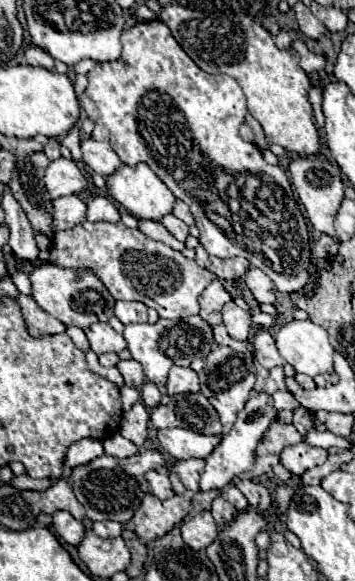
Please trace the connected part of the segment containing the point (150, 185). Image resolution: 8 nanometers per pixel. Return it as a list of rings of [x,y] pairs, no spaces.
[[[136,164],[136,166],[120,166],[114,174],[106,176],[106,188],[112,200],[116,200],[126,212],[130,212],[138,220],[156,220],[164,218],[172,212],[172,206],[176,202],[174,194],[168,190],[168,186],[156,176],[156,172],[150,170],[150,166]]]

